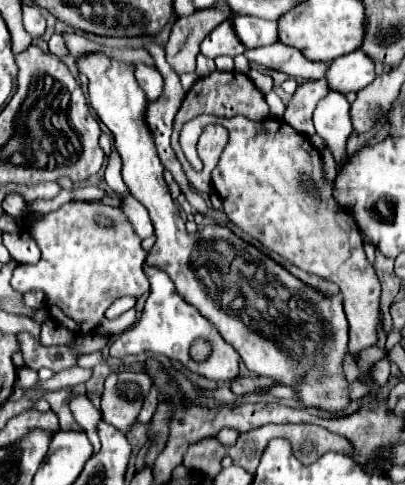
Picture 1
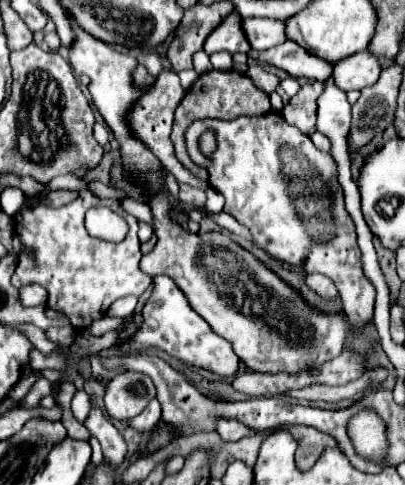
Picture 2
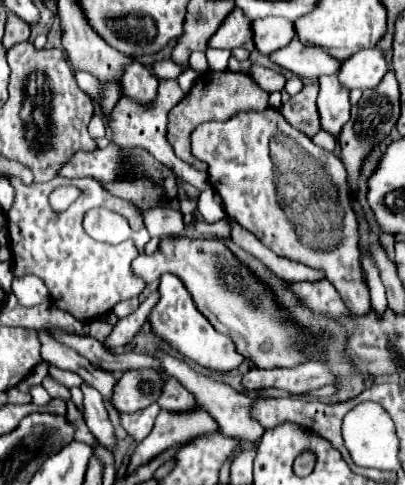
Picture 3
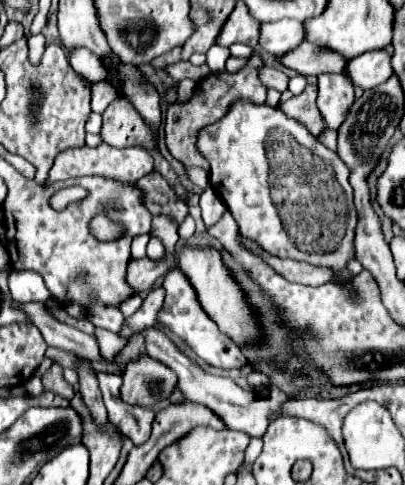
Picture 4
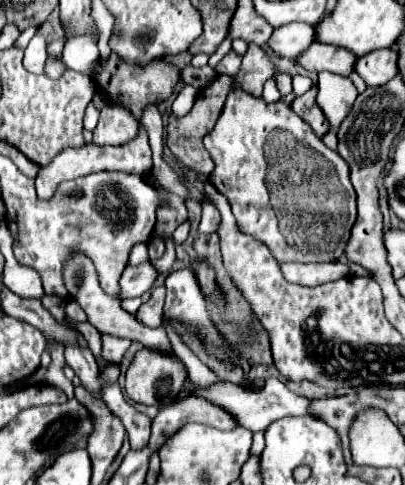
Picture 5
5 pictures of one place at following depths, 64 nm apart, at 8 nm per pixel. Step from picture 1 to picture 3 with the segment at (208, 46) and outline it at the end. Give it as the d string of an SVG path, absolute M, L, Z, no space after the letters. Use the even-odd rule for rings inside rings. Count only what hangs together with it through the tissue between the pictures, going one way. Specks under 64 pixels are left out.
M234 8L230 12L230 16L220 26L220 32L212 36L212 44L210 44L210 48L226 48L226 50L232 50L236 46L254 50L252 20L240 8Z

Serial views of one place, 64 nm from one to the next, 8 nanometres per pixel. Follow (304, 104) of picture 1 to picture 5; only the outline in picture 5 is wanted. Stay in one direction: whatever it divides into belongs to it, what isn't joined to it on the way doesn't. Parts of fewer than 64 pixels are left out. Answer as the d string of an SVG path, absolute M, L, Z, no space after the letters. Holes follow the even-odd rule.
M312 86L306 94L294 98L292 110L294 110L304 122L310 124L310 128L316 132L318 138L322 138L322 136L330 130L330 122L326 120L324 112L322 112L320 106L316 104L316 92L318 92L318 88Z

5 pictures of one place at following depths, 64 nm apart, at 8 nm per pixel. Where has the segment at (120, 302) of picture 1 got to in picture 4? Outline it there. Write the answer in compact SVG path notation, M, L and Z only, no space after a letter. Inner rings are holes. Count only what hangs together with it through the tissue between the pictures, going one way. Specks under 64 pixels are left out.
M134 294L128 300L124 300L124 304L120 304L120 310L124 312L124 316L132 316L140 308L140 304L142 304L142 298L138 294Z

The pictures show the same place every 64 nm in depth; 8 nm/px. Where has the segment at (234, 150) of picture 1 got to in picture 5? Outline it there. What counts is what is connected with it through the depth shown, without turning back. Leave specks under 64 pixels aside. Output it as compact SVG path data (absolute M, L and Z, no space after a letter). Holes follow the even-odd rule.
M236 84L204 146L216 164L208 180L220 194L228 194L238 228L264 240L280 264L334 262L344 254L356 222L350 168L288 104L268 104Z

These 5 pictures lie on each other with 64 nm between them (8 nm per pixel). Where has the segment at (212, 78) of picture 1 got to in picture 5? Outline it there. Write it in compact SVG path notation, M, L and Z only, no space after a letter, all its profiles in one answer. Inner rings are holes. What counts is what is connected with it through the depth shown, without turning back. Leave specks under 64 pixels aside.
M250 44L248 52L244 54L236 82L240 82L240 86L246 92L252 92L254 96L262 96L262 86L268 78L274 76L274 72L276 68L270 62L270 56L258 44ZM218 76L208 88L204 88L204 90L198 92L198 98L196 98L192 110L190 110L184 118L174 118L174 116L170 116L170 122L168 122L168 138L166 138L168 148L172 150L172 154L174 154L182 164L186 164L188 168L196 170L198 174L210 176L210 172L214 170L214 162L212 162L210 154L206 152L206 148L204 148L204 144L202 144L202 138L214 128L214 124L216 124L216 120L218 120L218 116L220 116L220 112L222 112L224 100L226 100L226 96L228 96L228 92L230 92L230 88L232 88L232 84L234 84L232 78L228 78L228 76Z

